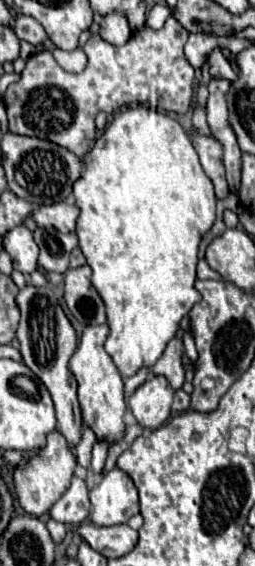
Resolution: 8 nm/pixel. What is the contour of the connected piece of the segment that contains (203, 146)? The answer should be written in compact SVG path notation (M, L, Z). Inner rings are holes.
M195 132L191 136L191 142L193 142L193 146L199 154L199 160L201 160L205 174L211 178L211 182L215 186L217 198L227 198L229 186L227 186L227 180L225 180L221 142L215 136L205 136L205 134L199 134L199 132Z

